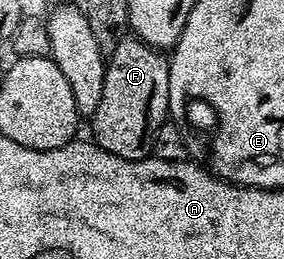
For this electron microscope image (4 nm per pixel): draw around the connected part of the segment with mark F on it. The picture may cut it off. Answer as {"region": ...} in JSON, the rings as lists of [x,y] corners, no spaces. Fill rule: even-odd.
{"region":[[[127,33],[115,42],[115,47],[106,56],[103,72],[105,89],[101,89],[101,101],[97,104],[97,113],[89,116],[93,142],[101,149],[113,153],[122,159],[146,159],[152,154],[151,142],[155,140],[157,129],[168,122],[169,112],[169,63],[158,50],[147,46],[134,34]]]}

